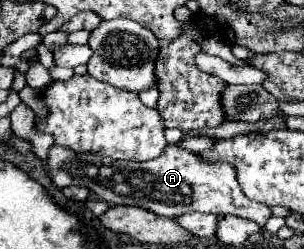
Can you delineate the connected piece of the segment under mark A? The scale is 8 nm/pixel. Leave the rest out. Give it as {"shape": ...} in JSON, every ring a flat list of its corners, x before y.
{"shape":[[52,145,48,165,52,169,52,179,58,189,70,185,84,185,108,205,136,205,162,217,178,217,194,211,236,215,242,219,250,219,260,227,264,227,264,223,272,217,268,205,250,201,242,193,236,181,234,167,226,163,206,163,198,159,198,153,180,149,176,145,168,145,158,159,150,159,144,163,114,161,108,157,92,153,74,153,66,147]]}

